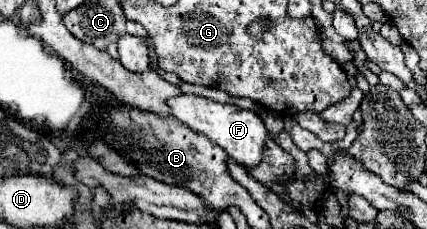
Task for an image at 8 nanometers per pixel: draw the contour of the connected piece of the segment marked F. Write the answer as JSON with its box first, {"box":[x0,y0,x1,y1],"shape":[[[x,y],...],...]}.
{"box":[167,94,269,168],"shape":[[[181,94],[177,98],[171,98],[171,102],[167,102],[173,110],[173,116],[187,124],[191,130],[205,134],[211,142],[215,142],[217,146],[221,146],[223,150],[227,150],[227,154],[231,158],[235,158],[241,166],[245,168],[255,168],[263,162],[263,150],[265,150],[265,140],[269,136],[263,120],[259,114],[251,112],[251,110],[241,110],[237,106],[231,104],[221,104],[209,98],[201,98],[201,96],[193,96],[193,94]]]}

